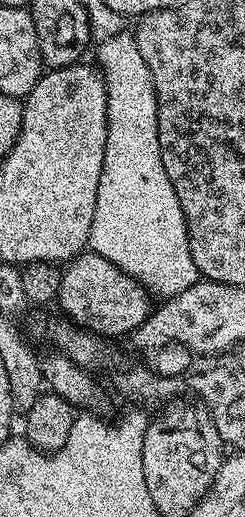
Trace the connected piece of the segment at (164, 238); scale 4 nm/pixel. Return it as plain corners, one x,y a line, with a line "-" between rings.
132,32
111,34
98,47
95,61
105,78
109,134
88,248
115,263
156,296
158,293
158,298
168,299
187,291
199,280
199,274
195,259
191,259
183,207
179,207
175,187
163,171
155,83

